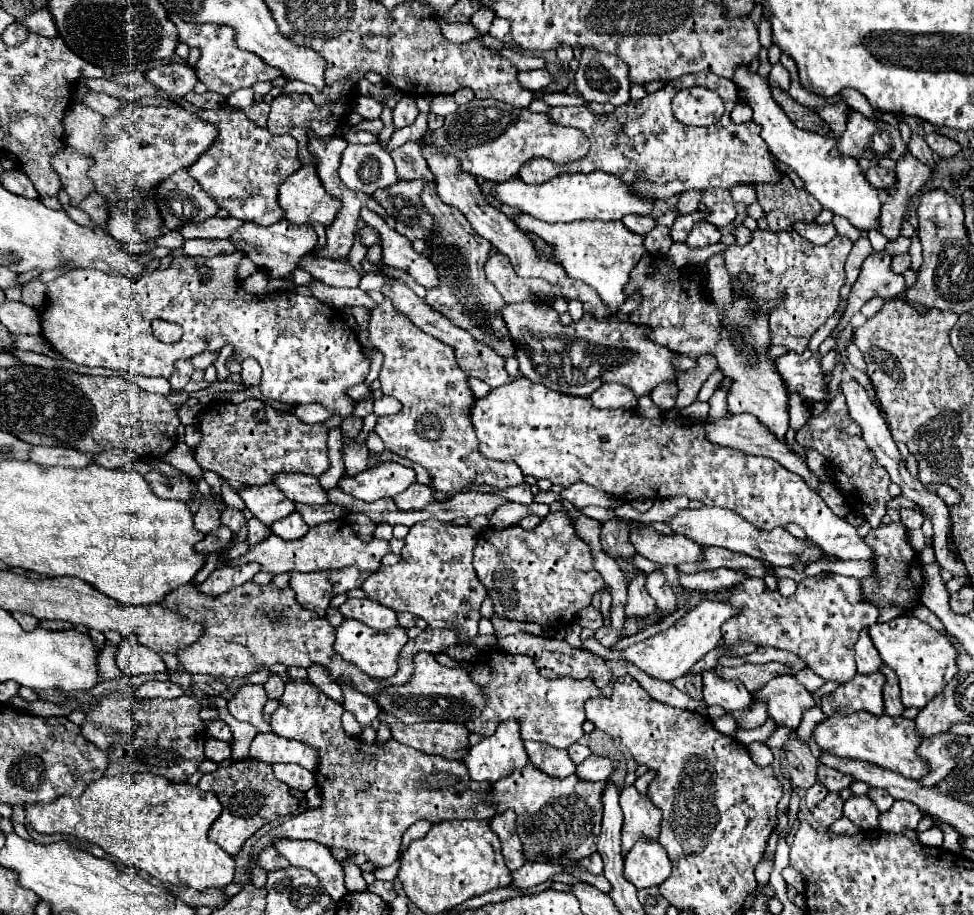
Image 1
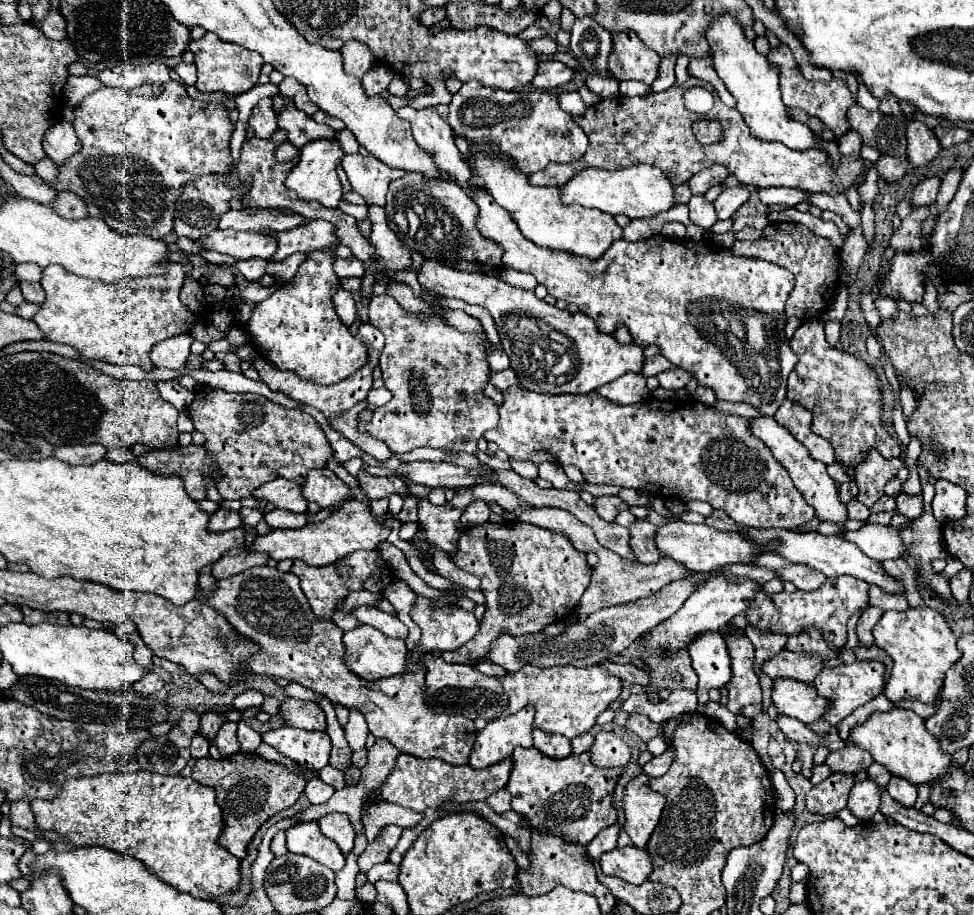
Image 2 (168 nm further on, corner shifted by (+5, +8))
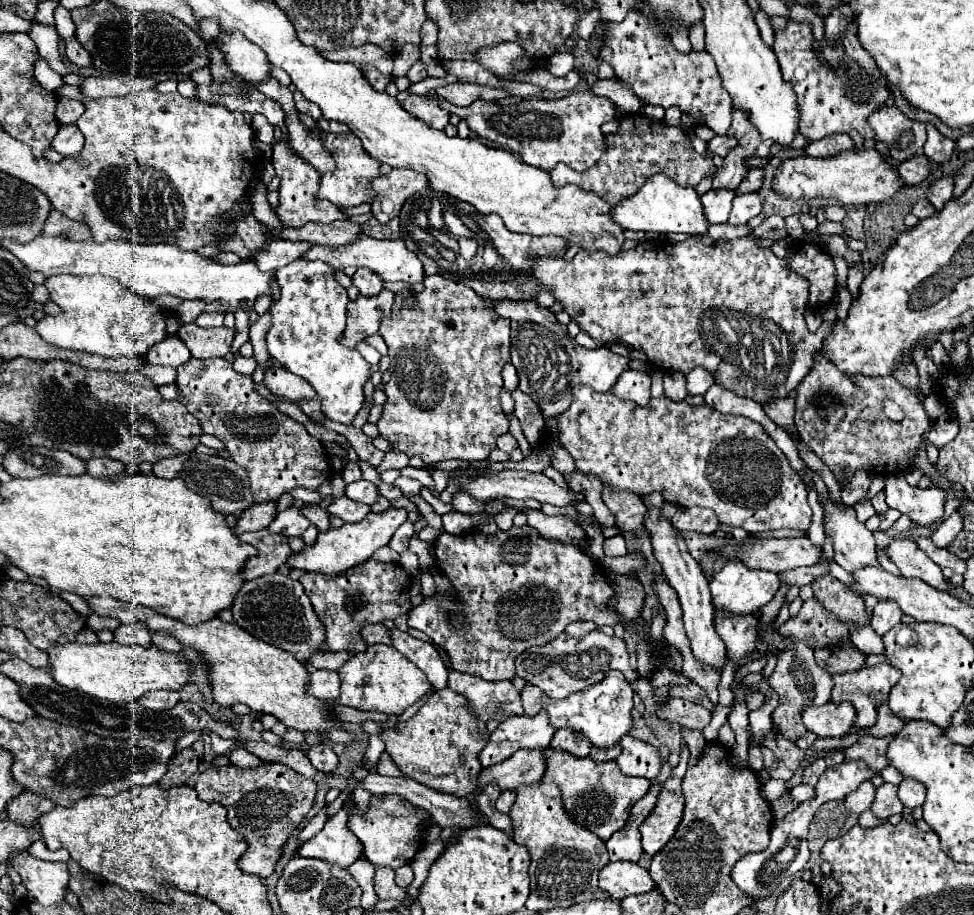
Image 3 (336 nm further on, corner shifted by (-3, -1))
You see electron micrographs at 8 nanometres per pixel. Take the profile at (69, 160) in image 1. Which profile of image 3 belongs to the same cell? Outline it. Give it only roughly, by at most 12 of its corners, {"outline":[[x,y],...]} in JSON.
{"outline":[[60,125],[52,147],[64,157],[84,147],[76,125]]}

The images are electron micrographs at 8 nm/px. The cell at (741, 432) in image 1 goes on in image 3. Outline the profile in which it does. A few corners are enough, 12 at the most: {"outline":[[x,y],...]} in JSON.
{"outline":[[830,499],[824,527],[834,561],[850,575],[880,567],[874,535]]}

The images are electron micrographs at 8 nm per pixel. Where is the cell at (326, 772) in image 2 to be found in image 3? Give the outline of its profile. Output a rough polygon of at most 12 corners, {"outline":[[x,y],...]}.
{"outline":[[340,809],[298,855],[350,867],[362,843]]}

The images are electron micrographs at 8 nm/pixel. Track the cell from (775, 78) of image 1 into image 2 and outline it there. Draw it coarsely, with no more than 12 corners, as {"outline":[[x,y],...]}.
{"outline":[[786,44],[766,56],[782,100],[820,118],[836,138],[856,104],[842,80],[806,80]]}

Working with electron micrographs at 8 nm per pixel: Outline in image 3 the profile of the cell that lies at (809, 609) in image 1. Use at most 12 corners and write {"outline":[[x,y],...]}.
{"outline":[[868,625],[852,633],[852,643],[866,655],[884,653],[882,637]]}

